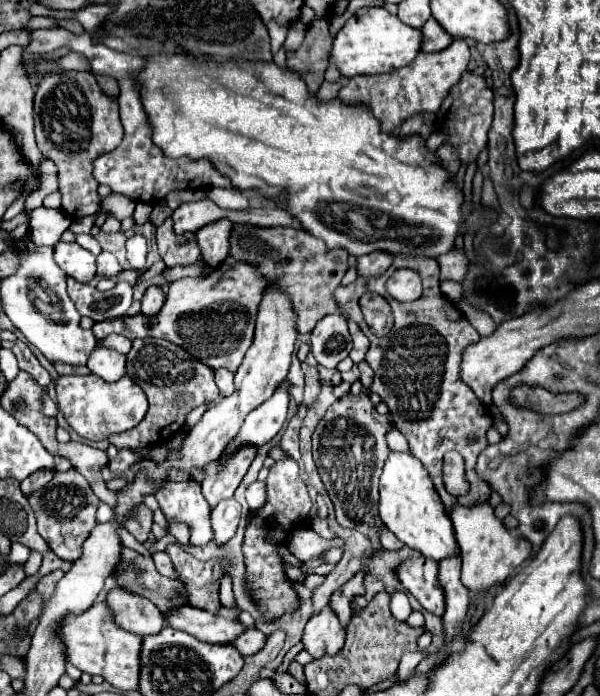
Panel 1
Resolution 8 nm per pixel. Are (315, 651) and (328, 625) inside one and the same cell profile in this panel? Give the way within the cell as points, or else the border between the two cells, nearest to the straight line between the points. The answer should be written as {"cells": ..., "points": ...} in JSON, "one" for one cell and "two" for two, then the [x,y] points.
{"cells":"one","points":[[312,636]]}

